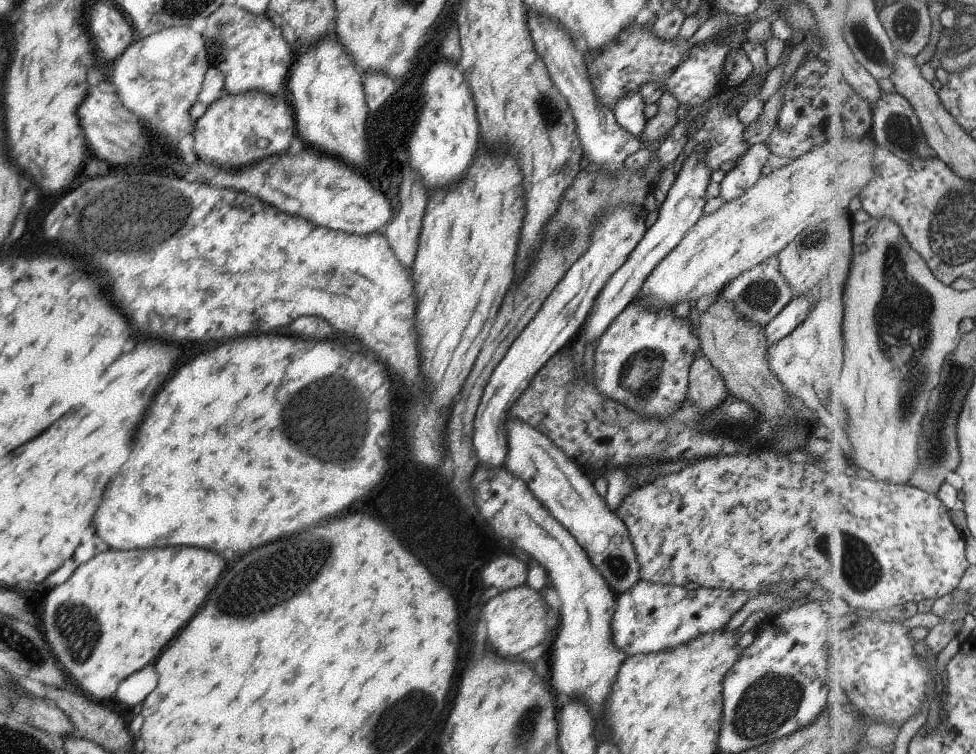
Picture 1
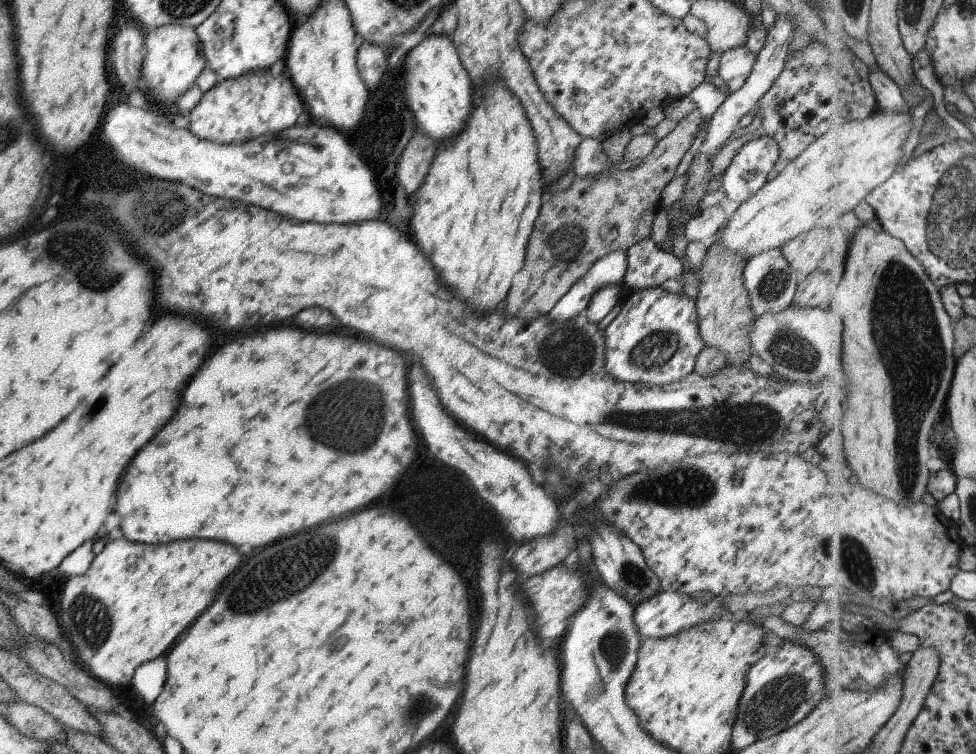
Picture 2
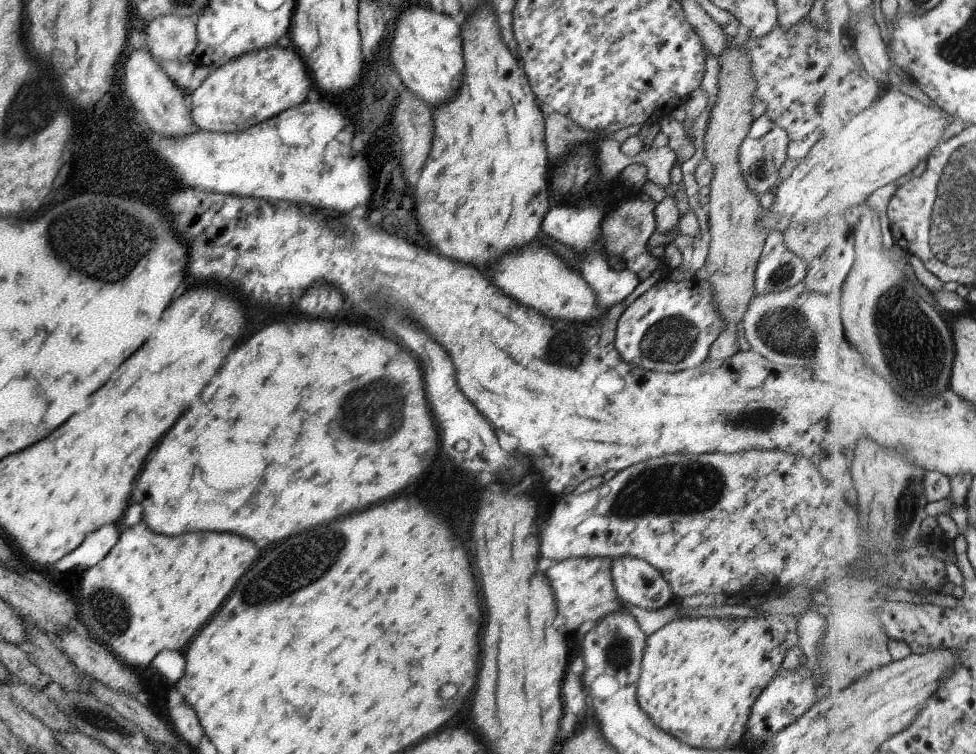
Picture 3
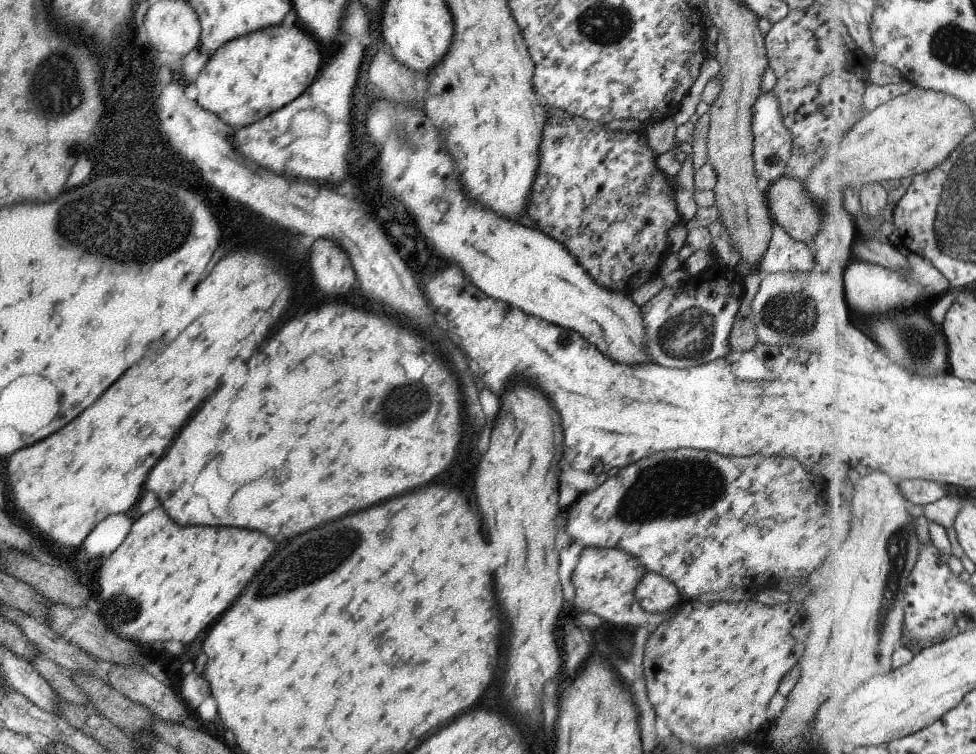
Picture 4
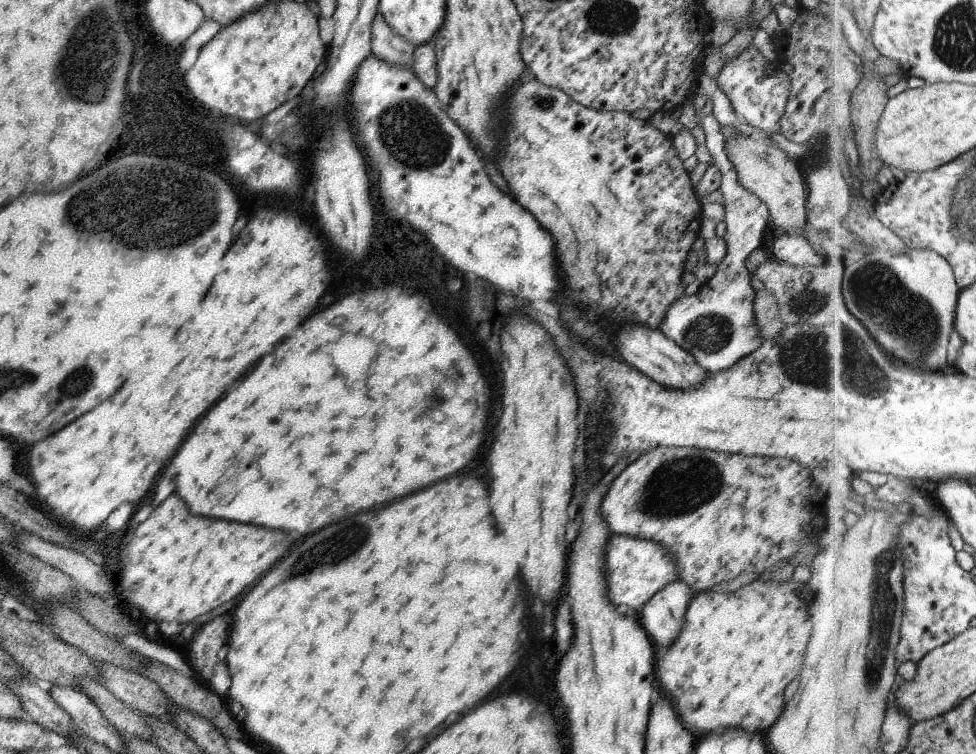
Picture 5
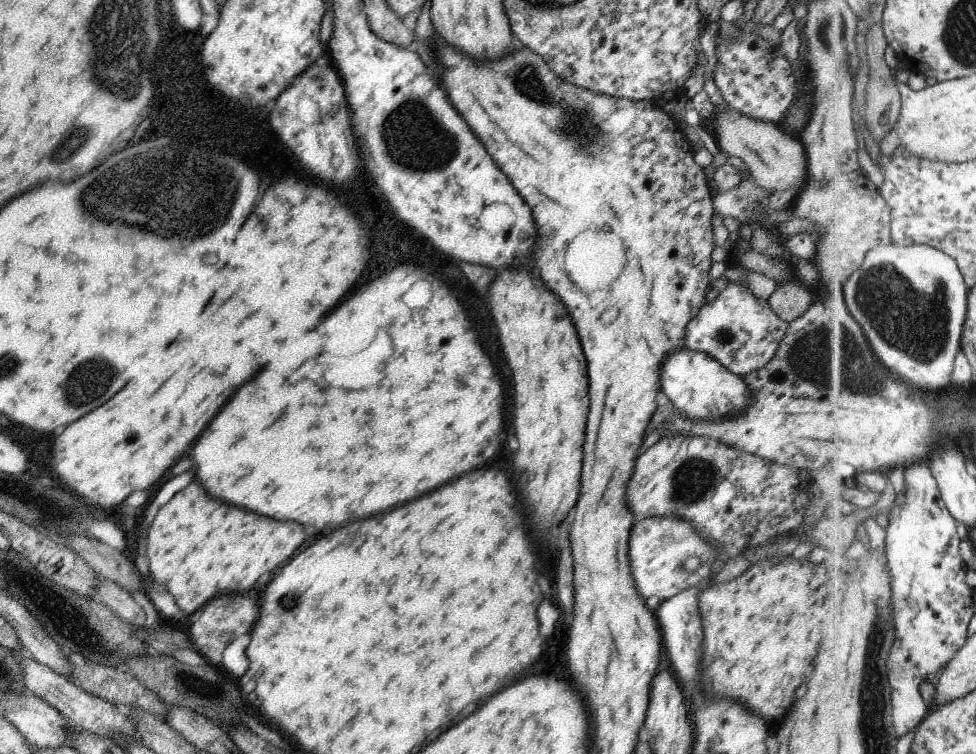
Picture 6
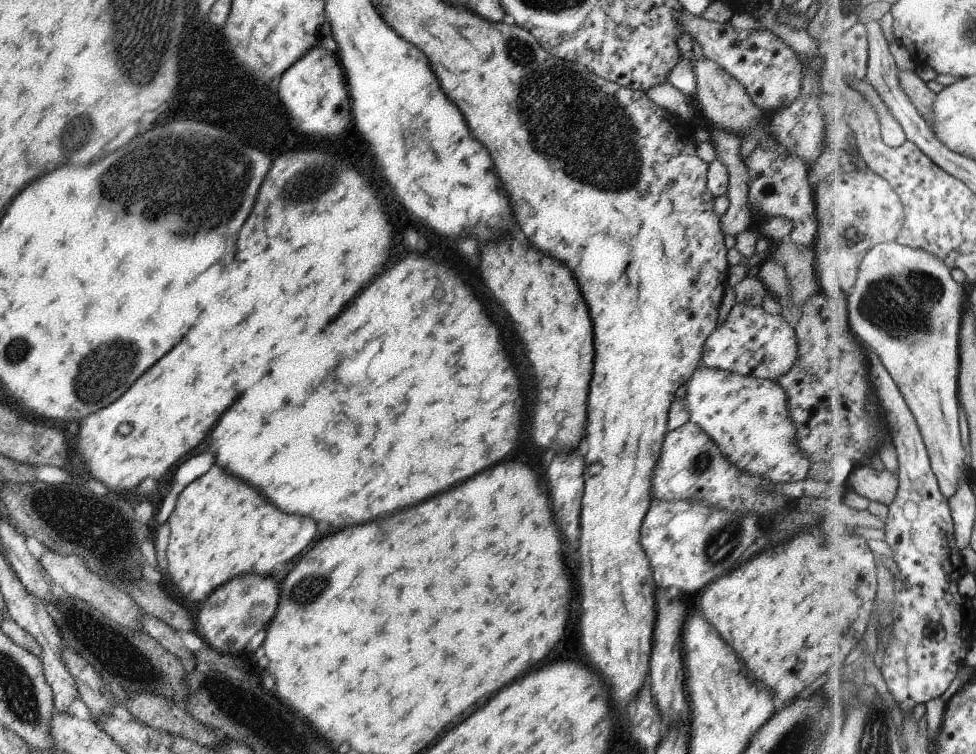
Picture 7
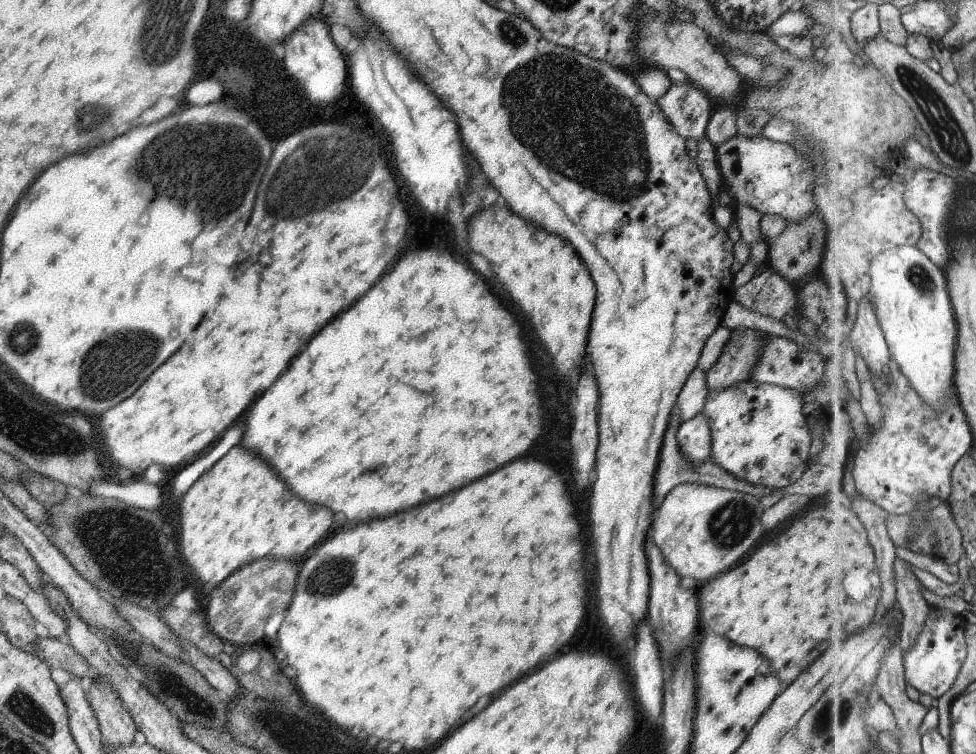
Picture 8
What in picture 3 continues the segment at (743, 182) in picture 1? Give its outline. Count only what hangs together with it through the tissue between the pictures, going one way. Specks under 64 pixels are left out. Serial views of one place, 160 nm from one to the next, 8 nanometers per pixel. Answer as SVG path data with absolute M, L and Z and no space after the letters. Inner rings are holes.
M767 115L752 120L747 136L744 136L743 143L739 146L738 164L743 181L757 198L768 193L779 181L778 173L786 160L787 144L787 133Z

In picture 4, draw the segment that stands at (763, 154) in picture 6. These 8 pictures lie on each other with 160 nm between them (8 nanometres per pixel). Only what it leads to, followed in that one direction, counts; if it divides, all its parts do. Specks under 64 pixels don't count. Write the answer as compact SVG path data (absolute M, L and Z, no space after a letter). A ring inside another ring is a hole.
M783 176L762 184L769 216L791 238L812 246L821 218L820 207L804 191L800 181Z

